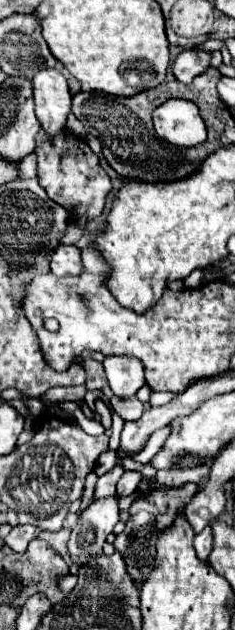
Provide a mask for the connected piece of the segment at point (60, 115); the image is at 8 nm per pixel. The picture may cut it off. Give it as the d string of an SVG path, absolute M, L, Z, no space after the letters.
M41 69L33 75L33 97L35 97L35 115L41 121L41 127L49 137L55 137L67 123L67 113L71 111L71 95L67 87L67 79L57 69Z

